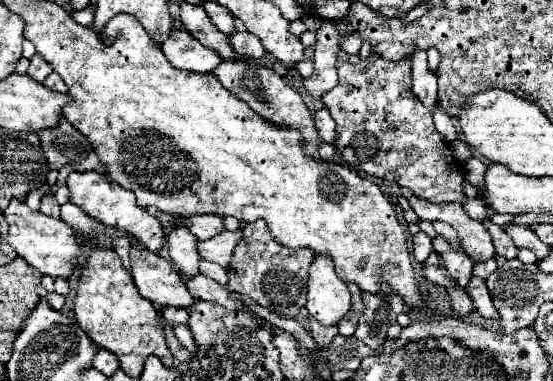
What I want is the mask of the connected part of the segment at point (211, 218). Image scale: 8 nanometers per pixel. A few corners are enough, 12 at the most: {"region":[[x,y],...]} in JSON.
{"region":[[218,215],[174,217],[172,227],[186,227],[206,241],[224,231]]}

